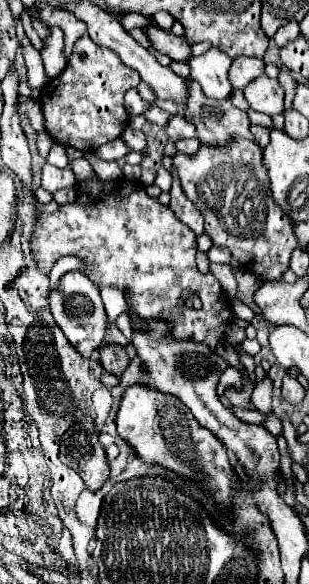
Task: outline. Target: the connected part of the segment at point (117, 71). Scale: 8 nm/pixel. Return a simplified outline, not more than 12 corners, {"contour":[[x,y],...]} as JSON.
{"contour":[[89,35],[43,87],[55,143],[95,151],[141,81]]}

